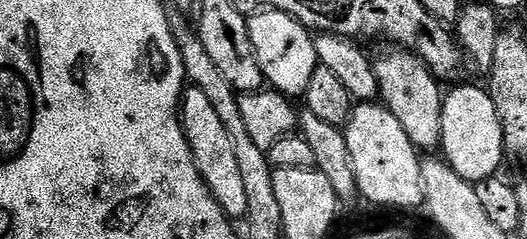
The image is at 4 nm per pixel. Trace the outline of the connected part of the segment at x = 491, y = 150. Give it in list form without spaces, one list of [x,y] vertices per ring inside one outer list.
[[[464,84],[461,88],[449,91],[444,97],[442,152],[451,167],[471,182],[483,182],[501,170],[500,163],[505,163],[504,130],[496,103],[487,87],[475,88]]]

